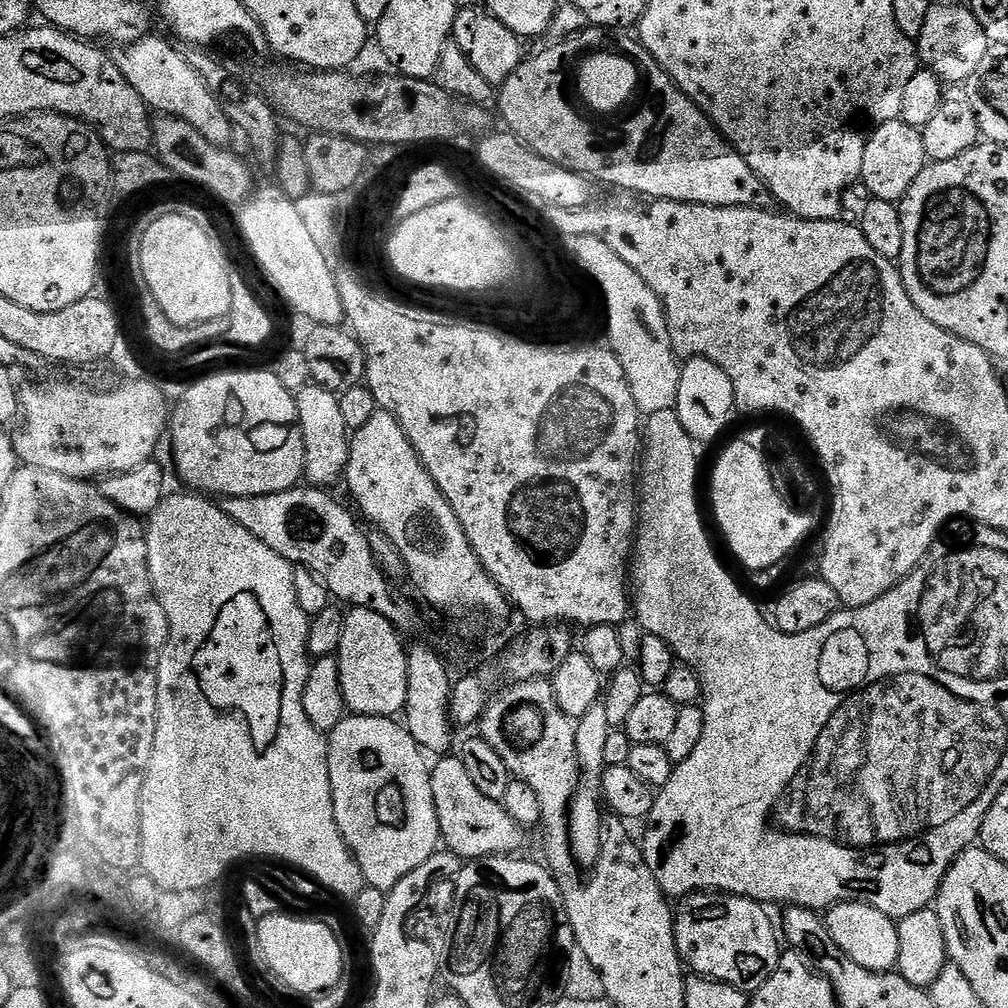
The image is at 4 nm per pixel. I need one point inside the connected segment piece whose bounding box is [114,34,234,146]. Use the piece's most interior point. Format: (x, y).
(168, 82)

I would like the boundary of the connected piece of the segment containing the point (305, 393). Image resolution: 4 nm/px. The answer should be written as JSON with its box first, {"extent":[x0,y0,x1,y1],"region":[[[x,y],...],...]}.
{"extent":[295,385,350,486],"region":[[[308,385],[295,393],[300,433],[304,435],[306,463],[304,474],[312,486],[332,486],[336,479],[345,475],[348,467],[348,445],[350,430],[342,419],[342,406],[337,393],[320,385]]]}

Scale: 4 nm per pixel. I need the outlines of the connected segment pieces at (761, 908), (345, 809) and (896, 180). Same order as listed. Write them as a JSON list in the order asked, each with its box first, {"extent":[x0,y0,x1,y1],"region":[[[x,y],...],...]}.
[{"extent":[674,892,782,994],"region":[[[694,892],[691,896],[683,897],[679,904],[674,912],[676,945],[680,951],[680,959],[695,975],[707,976],[709,980],[717,980],[734,986],[745,994],[751,994],[757,992],[775,974],[782,955],[781,941],[778,939],[777,925],[775,928],[768,917],[769,909],[759,900],[731,896],[728,892]]]},{"extent":[327,715,442,894],"region":[[[345,715],[332,732],[327,733],[330,790],[334,798],[334,818],[348,849],[354,854],[367,887],[387,894],[410,870],[418,870],[422,862],[435,857],[442,844],[438,814],[434,806],[434,790],[430,790],[429,761],[403,723],[395,724],[387,716]]]},{"extent":[860,118,929,202],"region":[[[899,118],[888,120],[871,129],[866,142],[866,154],[862,154],[860,180],[871,199],[899,202],[904,199],[910,186],[914,186],[914,178],[922,174],[924,165],[927,163],[929,159],[924,145],[923,131]]]}]

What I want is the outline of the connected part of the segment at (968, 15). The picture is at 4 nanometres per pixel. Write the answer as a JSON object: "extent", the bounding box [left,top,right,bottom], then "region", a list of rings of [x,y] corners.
{"extent":[918,2,989,86],"region":[[[936,2],[933,3],[930,14],[926,14],[926,22],[922,26],[918,41],[918,60],[927,71],[933,72],[941,82],[951,86],[960,84],[963,80],[964,83],[971,81],[978,66],[982,66],[982,58],[986,58],[989,47],[989,38],[971,7]]]}

